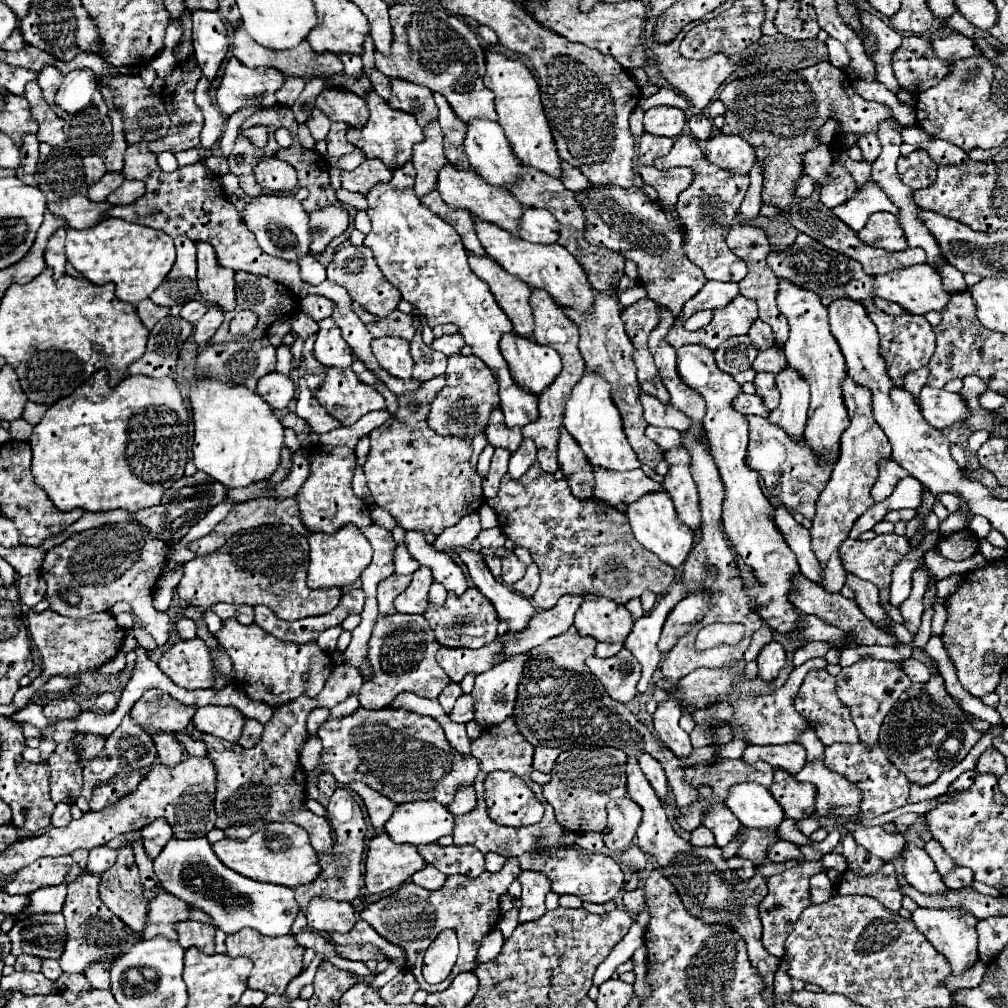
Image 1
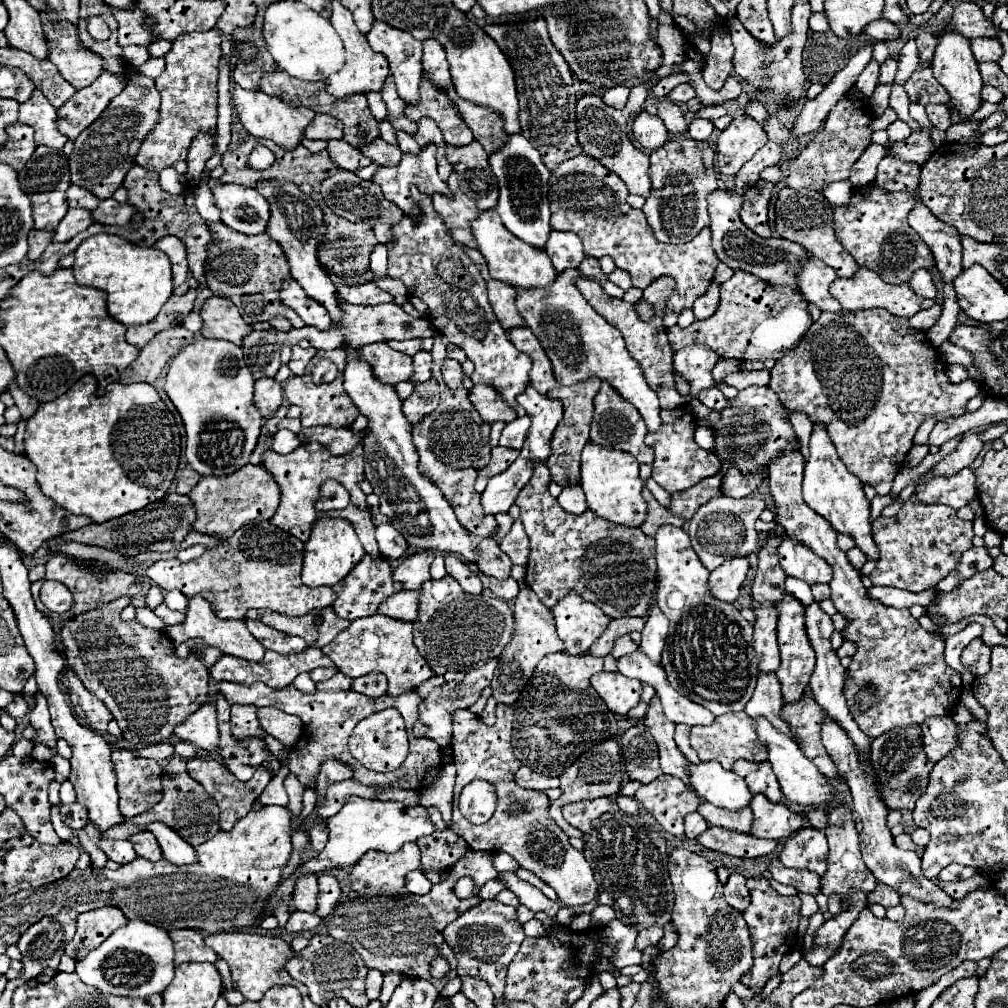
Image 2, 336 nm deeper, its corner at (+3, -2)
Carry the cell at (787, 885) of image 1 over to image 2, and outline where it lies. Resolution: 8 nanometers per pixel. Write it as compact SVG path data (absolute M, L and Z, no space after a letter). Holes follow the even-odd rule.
M748 878L746 886L750 890L752 902L742 914L744 914L744 920L746 920L746 924L750 928L750 936L752 936L754 964L752 964L750 972L744 978L740 978L740 982L744 986L748 986L750 990L754 990L756 994L760 994L764 990L768 978L778 974L778 964L780 964L782 956L796 946L798 920L800 920L800 898L798 896L780 896L766 878Z

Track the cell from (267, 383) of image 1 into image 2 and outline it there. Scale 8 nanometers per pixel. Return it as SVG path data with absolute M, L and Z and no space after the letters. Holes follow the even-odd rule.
M260 378L256 380L254 390L254 406L260 410L264 418L270 418L278 406L282 404L282 386L274 378Z

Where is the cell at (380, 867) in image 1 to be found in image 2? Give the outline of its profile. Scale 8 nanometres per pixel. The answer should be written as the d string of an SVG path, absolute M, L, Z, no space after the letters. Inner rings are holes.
M414 842L394 854L366 852L350 872L350 888L360 896L396 896L404 888L408 872L420 868L420 850Z

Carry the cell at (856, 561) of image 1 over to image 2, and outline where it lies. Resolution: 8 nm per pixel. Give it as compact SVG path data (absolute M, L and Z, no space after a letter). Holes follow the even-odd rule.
M784 536L780 548L780 564L786 572L786 576L804 580L806 584L828 584L832 580L832 568L824 560L820 560L816 554L812 554L810 548L804 544L790 540Z

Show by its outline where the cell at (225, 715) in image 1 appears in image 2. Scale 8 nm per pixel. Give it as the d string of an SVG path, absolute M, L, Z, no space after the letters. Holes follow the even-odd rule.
M212 704L198 708L180 726L174 728L174 736L178 736L178 740L190 742L202 750L214 752L218 748L216 708Z

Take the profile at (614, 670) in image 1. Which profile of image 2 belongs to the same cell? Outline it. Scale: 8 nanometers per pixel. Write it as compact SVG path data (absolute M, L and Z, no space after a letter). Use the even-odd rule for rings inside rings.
M600 672L590 678L592 688L606 702L608 710L626 716L640 702L642 684L638 680L628 680L620 672Z

